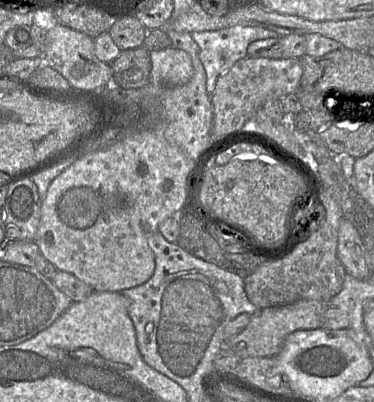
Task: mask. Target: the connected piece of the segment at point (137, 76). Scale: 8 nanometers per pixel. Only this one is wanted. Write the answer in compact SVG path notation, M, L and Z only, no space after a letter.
M142 47L121 51L111 63L112 85L122 89L137 89L150 82L150 52Z

